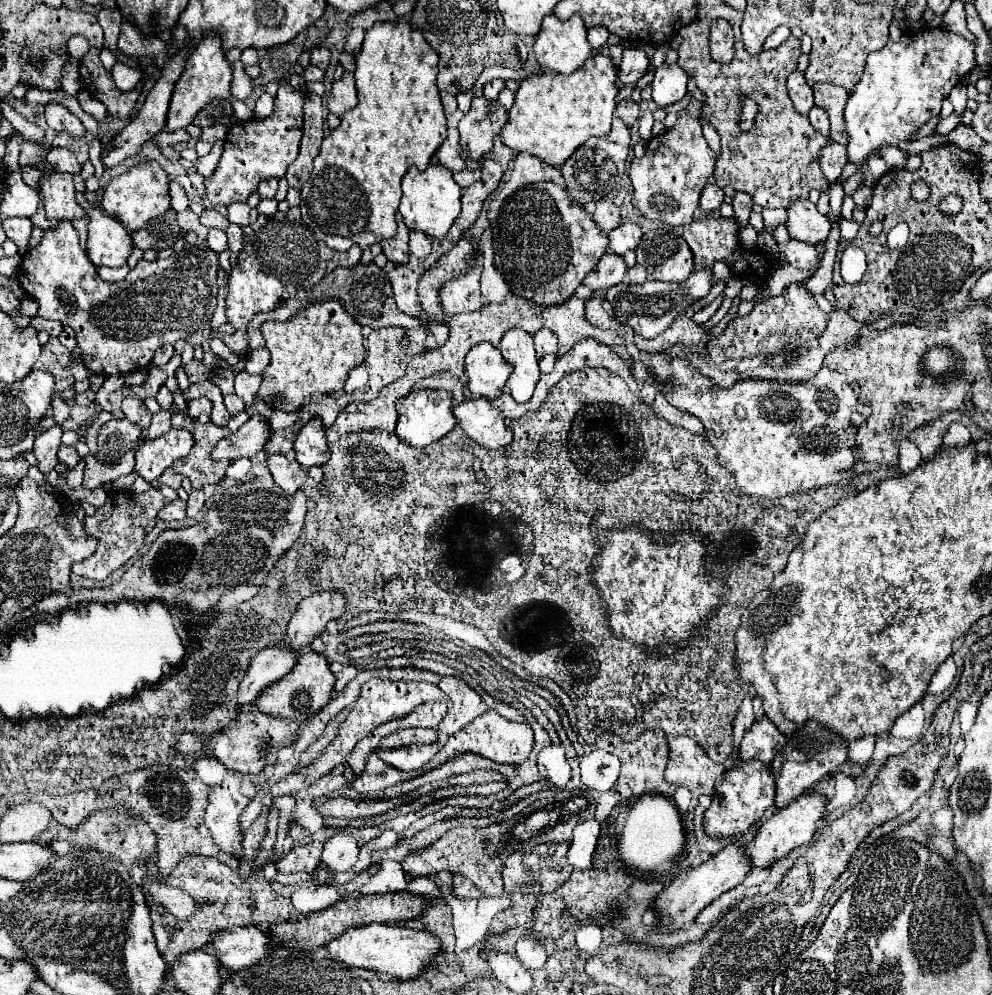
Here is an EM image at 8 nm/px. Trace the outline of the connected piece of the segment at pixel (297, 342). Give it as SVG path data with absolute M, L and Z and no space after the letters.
M338 301L314 303L298 311L288 321L266 321L262 323L262 335L272 355L272 363L264 371L256 397L270 403L274 411L280 409L292 413L308 405L318 395L342 391L348 373L358 367L366 355L362 327L342 309L342 305L338 305Z

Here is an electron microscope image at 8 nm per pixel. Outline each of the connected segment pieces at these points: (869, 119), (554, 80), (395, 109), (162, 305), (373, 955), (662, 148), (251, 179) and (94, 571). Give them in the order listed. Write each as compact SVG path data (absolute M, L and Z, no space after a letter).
M924 27L920 31L910 29L906 33L908 35L902 35L898 41L888 41L882 51L870 53L864 75L860 83L852 89L852 95L844 111L846 131L850 135L846 149L848 159L852 163L866 161L866 157L880 145L898 145L900 141L914 141L916 131L940 113L942 101L950 95L952 87L960 83L960 79L964 79L968 71L976 67L974 43L962 35L956 35L942 27Z
M598 53L572 75L532 75L524 79L508 111L508 123L500 131L500 141L518 153L530 153L552 167L560 167L592 135L610 133L618 95L616 73L610 57Z
M400 17L398 25L376 23L366 31L362 51L356 55L356 89L360 101L354 109L340 117L340 127L332 129L322 141L320 155L314 159L312 177L302 189L302 217L314 235L330 249L348 251L352 245L366 249L394 237L394 215L402 197L400 181L404 173L412 165L424 171L438 145L446 139L446 117L436 87L436 73L438 53L426 43L420 31L410 27L404 17Z
M62 221L62 223L58 223L56 227L46 229L44 235L42 235L40 245L34 247L32 251L28 251L28 253L22 257L22 265L20 265L16 277L18 277L18 281L20 281L20 285L22 285L22 289L38 301L38 317L50 319L50 321L60 321L62 325L68 325L68 327L74 329L76 339L78 339L78 347L80 347L80 351L82 351L80 357L82 357L82 363L86 365L86 369L92 371L92 373L96 373L96 375L112 375L112 373L132 373L132 371L136 371L136 369L142 369L142 367L150 365L150 363L152 363L152 357L154 357L154 351L156 351L160 345L164 345L164 343L174 345L178 339L188 339L192 333L196 333L196 331L200 331L200 329L204 329L204 327L210 325L210 319L212 319L214 309L216 309L216 291L218 291L218 285L216 285L216 269L218 269L216 253L214 253L212 249L208 249L206 245L194 245L194 247L190 247L190 255L188 255L188 251L180 251L180 253L174 253L174 255L168 257L168 259L158 259L158 261L152 261L152 263L140 259L140 263L136 265L136 269L132 269L132 271L126 275L126 279L122 279L120 283L106 283L106 281L100 279L96 267L90 263L86 251L80 247L80 243L78 243L78 233L76 233L76 229L72 227L72 223Z
M370 923L364 927L352 927L344 931L340 937L334 937L326 945L328 957L332 961L344 963L348 967L360 967L376 973L386 973L398 979L416 979L418 973L426 967L426 959L438 957L440 941L432 933L426 931L410 931L396 925Z
M678 115L678 121L664 135L648 141L642 159L632 159L628 177L634 188L633 205L648 219L658 219L672 227L688 225L700 209L700 193L714 171L714 163L716 155L702 135L700 121L690 115Z
M280 81L278 95L274 99L274 113L252 125L232 125L226 141L224 153L212 177L204 179L206 195L212 205L230 205L236 201L246 201L258 187L260 181L270 177L284 177L288 165L298 155L298 145L302 137L302 105L304 95L296 91L288 81Z
M164 487L164 489L150 489L150 491L140 493L140 495L128 493L128 491L114 491L114 493L110 493L106 503L102 507L98 507L96 513L92 517L86 517L86 521L84 521L84 529L98 539L98 549L86 561L74 563L72 565L72 573L80 575L80 577L102 581L110 573L120 569L144 545L144 527L148 525L148 521L154 521L156 513L164 505L174 501L176 497L178 497L176 491L168 489L168 487Z

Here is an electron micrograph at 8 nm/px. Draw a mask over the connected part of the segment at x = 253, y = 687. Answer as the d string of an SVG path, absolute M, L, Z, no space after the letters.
M272 645L254 655L238 689L238 707L254 703L262 689L290 673L296 665L296 655L298 653L288 645Z

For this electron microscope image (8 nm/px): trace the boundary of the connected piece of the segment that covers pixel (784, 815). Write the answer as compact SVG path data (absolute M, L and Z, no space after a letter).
M810 789L810 793L804 793L802 797L796 797L790 805L776 809L776 813L766 819L760 829L758 835L754 839L754 843L750 845L750 861L754 867L770 867L774 861L786 857L792 849L810 843L810 839L816 833L816 823L824 817L824 809L826 809L826 795L816 793Z

